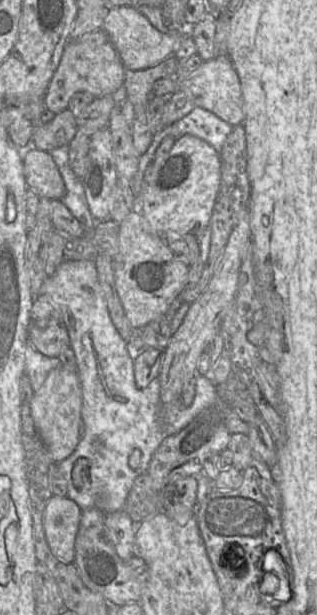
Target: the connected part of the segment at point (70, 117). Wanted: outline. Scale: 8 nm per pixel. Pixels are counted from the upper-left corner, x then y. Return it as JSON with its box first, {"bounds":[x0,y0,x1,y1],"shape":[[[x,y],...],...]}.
{"bounds":[32,109,77,151],"shape":[[[66,109],[45,124],[41,124],[33,133],[32,143],[41,150],[51,151],[52,149],[68,145],[77,132],[77,118]]]}

